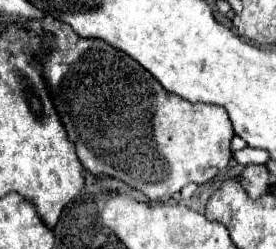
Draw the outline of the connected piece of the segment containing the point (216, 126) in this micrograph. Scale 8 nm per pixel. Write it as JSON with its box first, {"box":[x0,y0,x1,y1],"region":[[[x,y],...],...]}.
{"box":[24,16,234,202],"region":[[[46,16],[42,22],[24,22],[36,32],[50,32],[50,56],[44,58],[44,78],[52,90],[58,114],[66,126],[68,138],[76,144],[76,154],[86,170],[96,176],[114,176],[132,188],[138,188],[154,202],[168,202],[186,184],[210,182],[222,172],[230,158],[230,140],[234,138],[228,114],[220,106],[192,104],[166,92],[138,62],[118,52],[102,40],[80,38],[68,24]]]}

